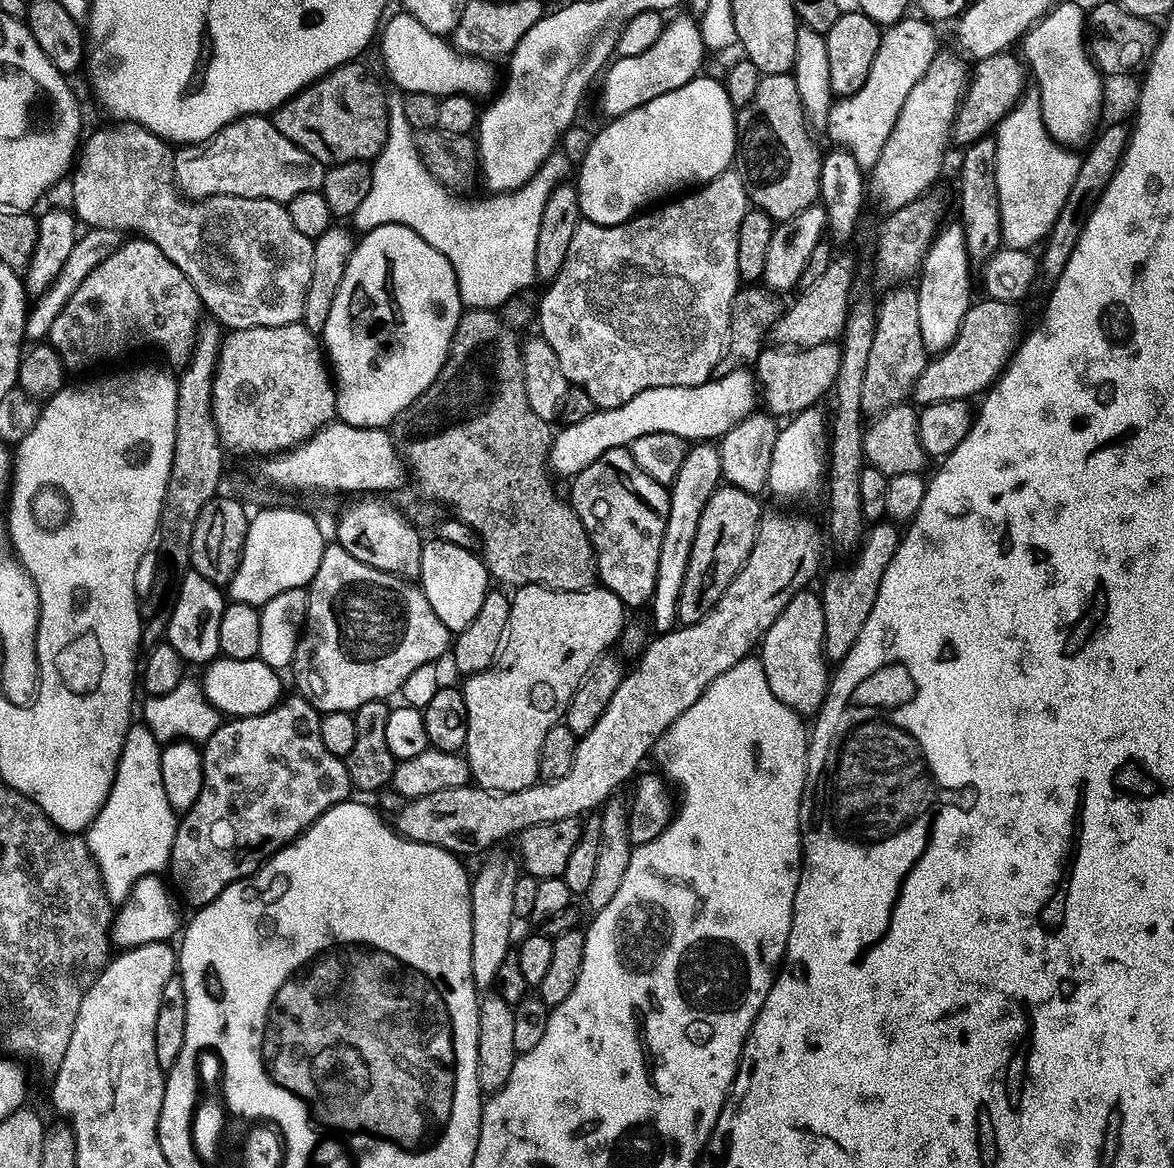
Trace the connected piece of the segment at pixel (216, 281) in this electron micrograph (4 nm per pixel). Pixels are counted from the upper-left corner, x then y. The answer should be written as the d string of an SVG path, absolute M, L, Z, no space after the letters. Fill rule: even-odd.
M127 122L112 127L116 128L98 129L79 149L70 176L71 207L77 221L88 228L112 228L121 234L139 234L154 243L182 274L186 274L201 305L207 311L209 308L211 319L225 329L286 326L303 321L306 290L310 290L310 274L314 270L314 246L313 240L290 222L287 207L278 200L237 196L189 200L176 187L174 152L169 141Z

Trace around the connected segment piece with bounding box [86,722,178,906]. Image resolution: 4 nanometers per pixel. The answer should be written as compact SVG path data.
M142 722L133 723L124 739L110 794L100 813L92 819L92 825L86 829L88 848L94 854L96 865L102 874L104 889L114 906L119 906L128 899L130 890L134 882L138 882L138 878L155 876L163 873L168 867L178 816L172 811L170 802L166 802L166 789L162 787L161 747L160 741L154 738L154 734L150 734L148 727Z

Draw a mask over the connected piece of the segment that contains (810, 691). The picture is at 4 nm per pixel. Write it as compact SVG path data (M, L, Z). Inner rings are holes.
M805 590L790 598L780 617L772 623L770 630L766 630L758 645L758 659L764 668L766 682L770 682L774 698L804 718L816 716L828 693L830 664L824 655L825 630L820 597L815 591Z

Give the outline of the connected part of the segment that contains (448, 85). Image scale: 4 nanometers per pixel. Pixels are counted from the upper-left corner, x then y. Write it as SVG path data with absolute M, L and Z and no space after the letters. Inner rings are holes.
M400 10L397 11L398 14L391 16L383 23L381 27L379 36L378 36L378 44L380 40L380 56L382 58L382 62L384 64L384 68L389 76L389 78L402 90L406 92L410 92L412 94L426 94L428 96L436 96L435 98L443 98L446 96L453 95L467 95L473 98L481 98L480 96L486 96L493 92L494 86L496 84L496 72L491 64L491 61L484 59L483 57L472 56L469 54L463 54L459 52L449 41L446 41L443 37L431 34L430 30L426 29L416 18L407 12Z

